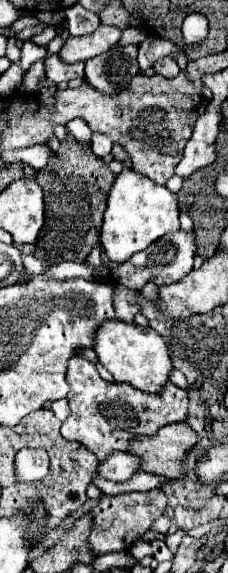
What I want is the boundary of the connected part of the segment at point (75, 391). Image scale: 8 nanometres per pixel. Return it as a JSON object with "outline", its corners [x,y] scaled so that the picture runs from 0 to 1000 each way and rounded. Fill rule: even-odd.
{"outline":[[[351,621],[307,625],[289,663],[307,670],[307,684],[289,691],[307,702],[307,726],[272,736],[272,761],[368,775],[439,806],[491,785],[561,785],[579,757],[658,761],[746,736],[798,736],[825,723],[825,688],[754,667],[728,667],[711,684],[649,688],[544,667],[465,667],[421,649],[412,635]]]}

